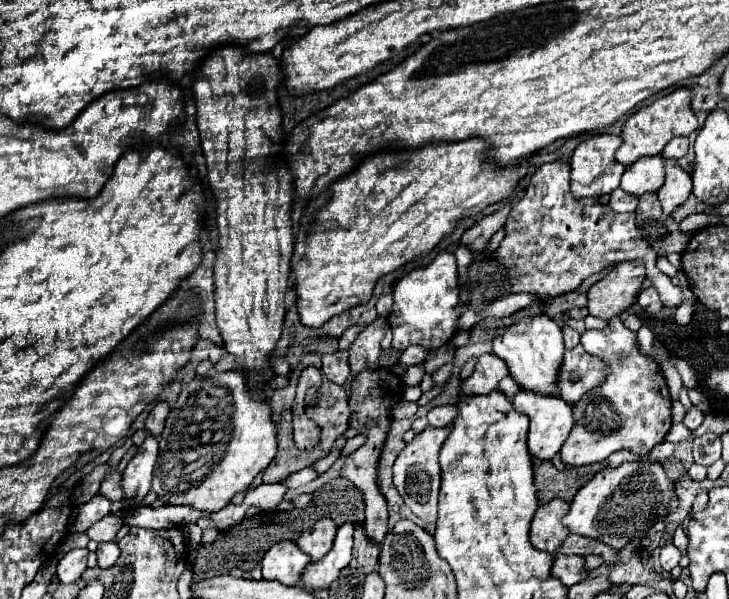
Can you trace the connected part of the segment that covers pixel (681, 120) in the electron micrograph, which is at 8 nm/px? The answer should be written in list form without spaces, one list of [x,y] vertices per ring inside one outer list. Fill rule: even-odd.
[[[677,88],[673,90],[671,94],[655,100],[653,104],[637,110],[625,124],[623,124],[623,132],[621,132],[621,138],[623,138],[623,144],[621,148],[617,150],[615,158],[629,166],[633,164],[637,158],[641,156],[655,156],[655,154],[661,154],[663,152],[663,146],[675,138],[675,136],[689,136],[691,132],[697,130],[697,118],[693,114],[693,108],[691,108],[691,96],[693,96],[693,90],[691,88]]]

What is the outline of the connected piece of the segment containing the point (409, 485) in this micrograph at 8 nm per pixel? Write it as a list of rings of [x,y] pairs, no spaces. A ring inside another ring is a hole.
[[[427,426],[421,434],[417,434],[413,438],[413,442],[409,442],[401,450],[401,454],[397,456],[397,460],[393,464],[393,484],[395,484],[395,488],[403,496],[405,504],[413,510],[413,514],[419,516],[425,522],[437,522],[437,494],[439,494],[439,484],[441,484],[437,454],[439,454],[441,444],[449,436],[449,432],[451,432],[451,426],[447,426],[447,428]]]

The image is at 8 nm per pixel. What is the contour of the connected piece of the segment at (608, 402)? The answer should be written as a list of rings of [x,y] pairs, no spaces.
[[[613,316],[603,330],[587,330],[581,336],[581,346],[607,364],[609,376],[573,404],[575,424],[559,452],[563,462],[569,466],[595,464],[617,450],[645,456],[671,428],[671,396],[657,360],[639,350],[637,334],[625,328],[619,316]]]

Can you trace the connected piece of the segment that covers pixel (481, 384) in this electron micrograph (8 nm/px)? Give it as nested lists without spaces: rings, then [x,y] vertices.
[[[483,354],[477,360],[473,374],[465,380],[463,392],[465,394],[489,394],[497,390],[499,380],[509,376],[509,368],[505,368],[505,360],[495,354]]]

